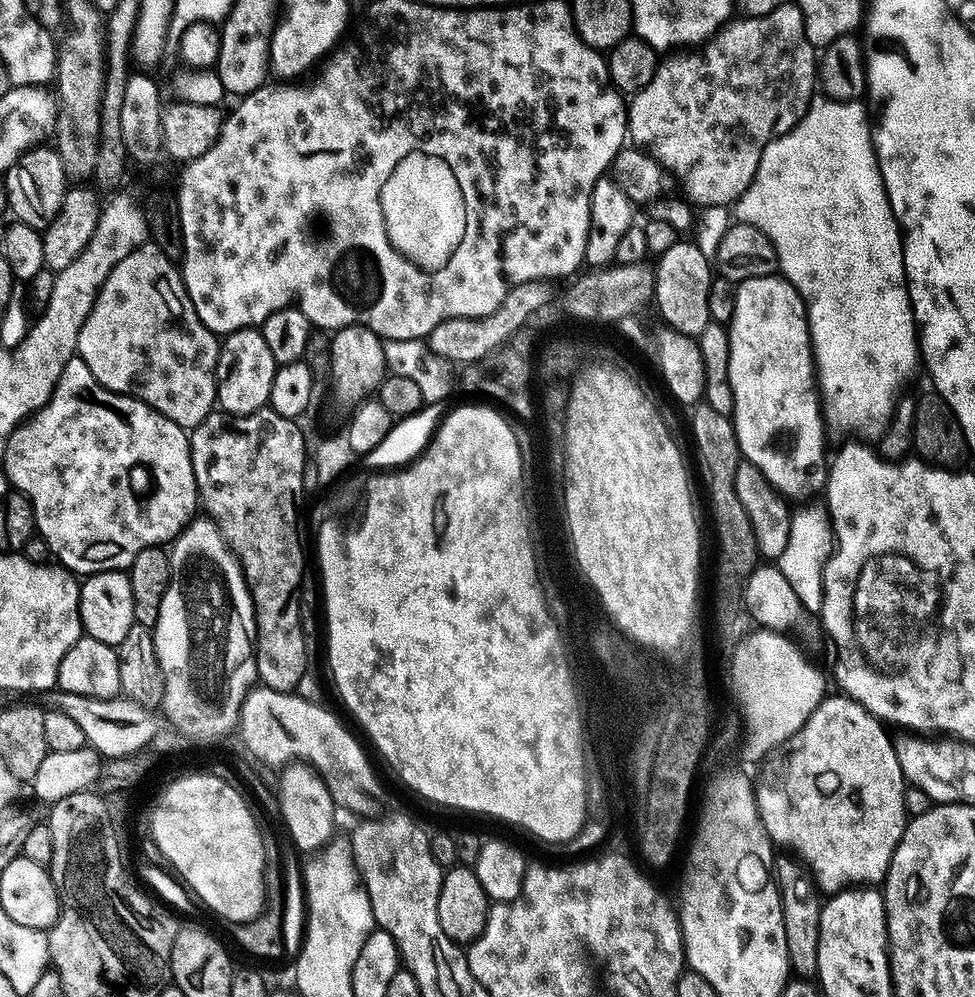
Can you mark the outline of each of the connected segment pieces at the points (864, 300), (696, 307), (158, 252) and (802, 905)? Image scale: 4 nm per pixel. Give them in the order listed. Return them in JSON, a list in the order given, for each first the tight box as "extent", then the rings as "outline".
[{"extent":[734,98,922,438],"outline":[[[827,98],[817,99],[808,108],[808,113],[800,119],[794,125],[791,130],[781,136],[776,136],[766,146],[766,150],[762,150],[762,158],[758,162],[758,170],[754,174],[754,178],[750,182],[750,186],[740,196],[740,199],[736,201],[734,205],[734,211],[736,211],[735,219],[741,224],[749,224],[754,226],[758,230],[762,230],[762,234],[766,234],[766,238],[770,238],[770,242],[774,246],[776,251],[776,260],[778,263],[779,271],[782,273],[785,280],[788,280],[793,286],[794,290],[798,290],[798,294],[804,299],[804,306],[808,309],[808,329],[810,330],[810,338],[812,339],[812,355],[816,361],[816,370],[818,373],[818,395],[820,403],[824,410],[824,419],[827,427],[832,428],[836,432],[857,432],[857,437],[868,438],[864,436],[876,436],[879,437],[881,433],[889,427],[890,421],[893,419],[898,401],[901,399],[902,393],[900,391],[904,388],[904,383],[911,378],[916,372],[916,364],[921,363],[922,357],[920,355],[920,341],[918,339],[918,329],[916,327],[916,315],[912,313],[912,299],[908,296],[908,282],[904,275],[904,237],[900,235],[900,223],[894,218],[894,210],[890,206],[888,201],[888,195],[884,189],[884,183],[882,182],[882,174],[880,173],[880,167],[876,161],[876,145],[874,143],[874,124],[870,119],[868,120],[868,112],[863,108],[863,103],[860,100],[829,100]]]},{"extent":[654,242,714,338],"outline":[[[678,242],[670,246],[670,250],[659,253],[658,260],[660,264],[655,265],[654,304],[660,307],[661,314],[668,319],[665,320],[667,327],[693,338],[700,337],[702,330],[713,323],[710,314],[710,286],[714,279],[714,268],[709,253],[707,256],[696,244]]]},{"extent":[76,242,220,430],"outline":[[[145,242],[133,247],[132,252],[110,270],[106,282],[102,282],[100,293],[78,334],[76,351],[78,359],[90,366],[90,374],[94,374],[106,390],[133,396],[173,420],[179,428],[191,430],[217,407],[216,363],[220,345],[217,333],[211,332],[202,318],[198,318],[174,260],[172,264],[162,249]]]},{"extent":[774,854,822,978],"outline":[[[788,854],[780,855],[777,855],[774,860],[774,875],[777,884],[780,885],[788,962],[793,973],[802,978],[812,978],[816,976],[818,970],[818,934],[820,933],[822,896],[808,869],[799,859]]]}]

